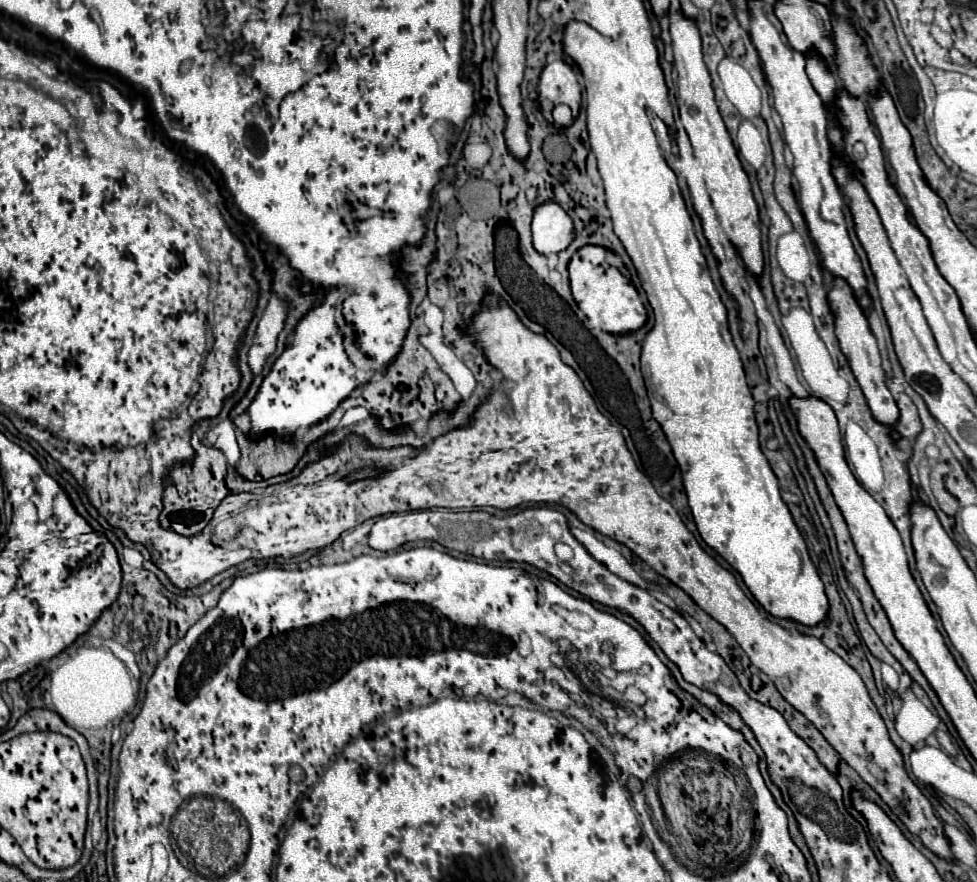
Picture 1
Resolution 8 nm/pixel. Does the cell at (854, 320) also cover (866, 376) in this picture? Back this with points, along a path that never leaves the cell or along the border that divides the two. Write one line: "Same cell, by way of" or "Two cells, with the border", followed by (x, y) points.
Same cell, by way of (859, 348)

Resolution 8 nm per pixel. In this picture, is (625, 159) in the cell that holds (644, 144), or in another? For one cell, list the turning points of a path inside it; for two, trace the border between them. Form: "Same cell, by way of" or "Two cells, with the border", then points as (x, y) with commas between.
Same cell, by way of (629, 154)

